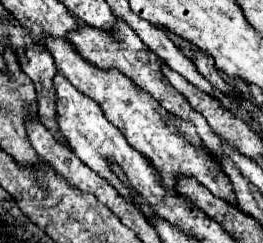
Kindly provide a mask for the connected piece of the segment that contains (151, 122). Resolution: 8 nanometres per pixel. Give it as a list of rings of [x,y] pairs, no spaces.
[[[44,34],[42,38],[46,42],[46,50],[54,56],[58,70],[80,92],[84,92],[86,96],[90,96],[92,100],[100,104],[100,108],[104,110],[104,116],[126,136],[128,144],[134,146],[140,154],[144,154],[152,162],[152,166],[160,172],[162,184],[166,184],[166,188],[174,190],[176,176],[186,174],[186,176],[194,176],[214,196],[226,200],[228,204],[236,202],[230,178],[222,172],[222,168],[218,168],[218,164],[214,164],[214,160],[210,160],[210,156],[206,156],[206,152],[198,152],[196,148],[190,148],[190,144],[186,144],[186,140],[182,140],[182,136],[174,132],[174,126],[164,122],[164,118],[168,116],[166,110],[154,98],[150,98],[148,92],[142,92],[142,88],[138,88],[130,78],[120,74],[116,68],[102,70],[94,66],[84,56],[80,56],[80,52],[76,52],[76,48],[68,44],[66,40],[60,40],[48,34]]]

